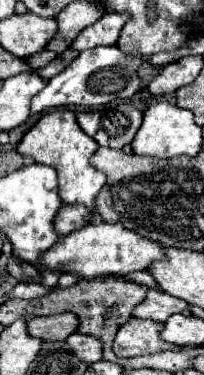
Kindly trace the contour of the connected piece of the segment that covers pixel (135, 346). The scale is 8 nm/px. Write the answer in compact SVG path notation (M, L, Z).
M131 317L125 325L119 327L113 351L119 357L137 357L137 355L149 355L159 351L179 351L181 347L171 345L161 339L161 329L165 323L161 321L145 321Z

